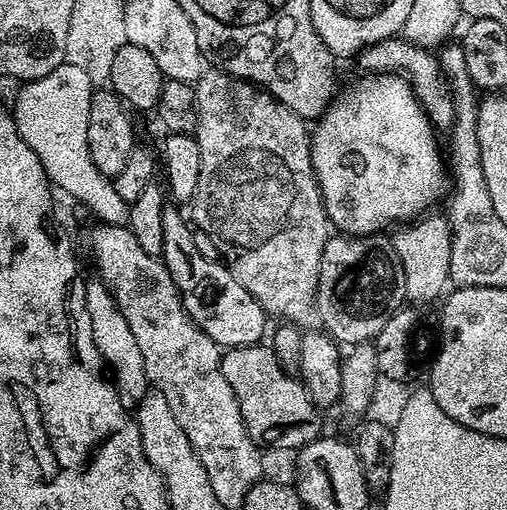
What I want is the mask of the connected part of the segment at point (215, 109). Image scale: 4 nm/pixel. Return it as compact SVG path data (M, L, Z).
M206 70L196 81L194 88L194 107L198 109L198 127L196 139L200 146L200 178L196 182L196 194L188 205L188 216L193 227L208 234L215 244L217 255L221 257L230 273L260 302L260 306L266 311L267 317L282 316L287 324L306 326L310 316L315 315L316 301L318 299L318 279L320 278L320 262L324 254L324 246L332 235L332 225L326 217L326 207L322 201L322 191L318 185L318 179L312 166L312 154L310 153L311 133L308 131L307 121L297 116L288 106L284 106L275 96L263 92L261 88L253 85L248 80L238 80L238 92L234 89L235 81L221 70Z

